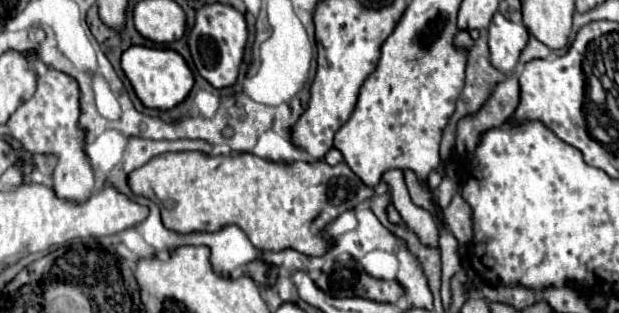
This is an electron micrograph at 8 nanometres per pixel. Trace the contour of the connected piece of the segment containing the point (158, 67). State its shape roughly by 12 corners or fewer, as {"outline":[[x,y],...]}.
{"outline":[[129,46],[121,68],[147,108],[169,110],[193,88],[171,48]]}

